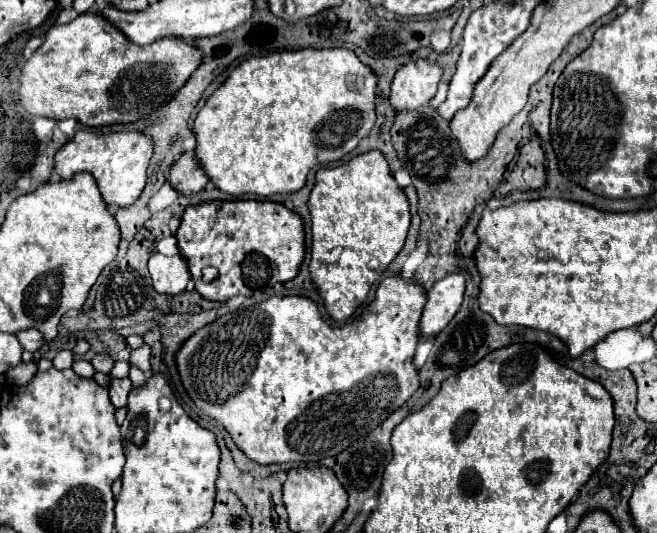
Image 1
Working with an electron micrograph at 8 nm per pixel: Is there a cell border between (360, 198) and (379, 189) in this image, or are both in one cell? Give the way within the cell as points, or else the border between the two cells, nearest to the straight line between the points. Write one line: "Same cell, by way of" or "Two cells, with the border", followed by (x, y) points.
Same cell, by way of (366, 192)

